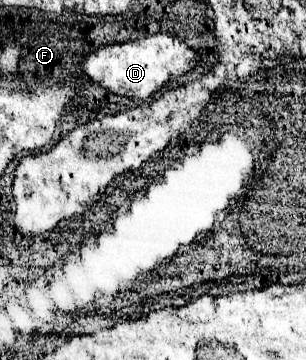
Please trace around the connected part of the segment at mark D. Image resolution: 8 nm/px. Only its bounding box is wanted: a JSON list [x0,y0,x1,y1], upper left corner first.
[76,34,196,98]

